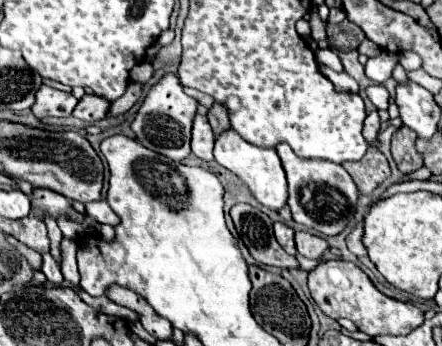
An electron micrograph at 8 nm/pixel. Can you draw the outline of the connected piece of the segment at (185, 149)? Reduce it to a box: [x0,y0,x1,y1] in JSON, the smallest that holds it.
[132,72,198,162]

